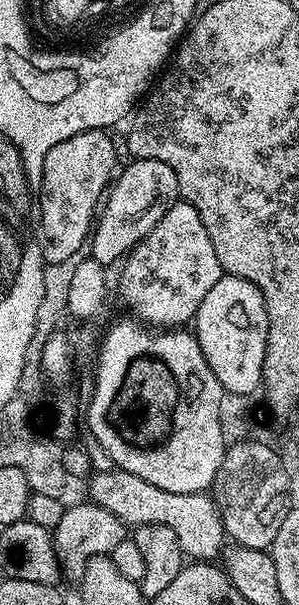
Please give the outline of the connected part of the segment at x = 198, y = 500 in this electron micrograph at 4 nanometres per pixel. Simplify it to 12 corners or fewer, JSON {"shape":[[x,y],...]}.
{"shape":[[114,467],[90,500],[124,525],[170,527],[184,554],[224,552],[223,520],[206,492],[161,491]]}

